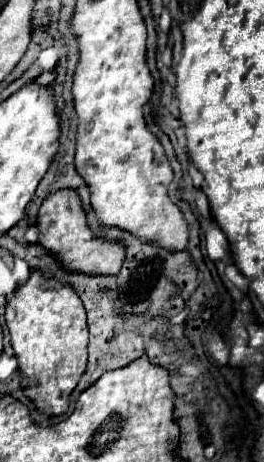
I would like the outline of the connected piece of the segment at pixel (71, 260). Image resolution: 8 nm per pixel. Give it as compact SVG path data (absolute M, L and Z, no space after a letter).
M59 189L51 193L39 209L37 223L39 223L39 243L47 251L55 253L67 269L81 271L81 273L97 273L97 275L119 273L125 259L125 245L121 241L93 237L77 189Z

